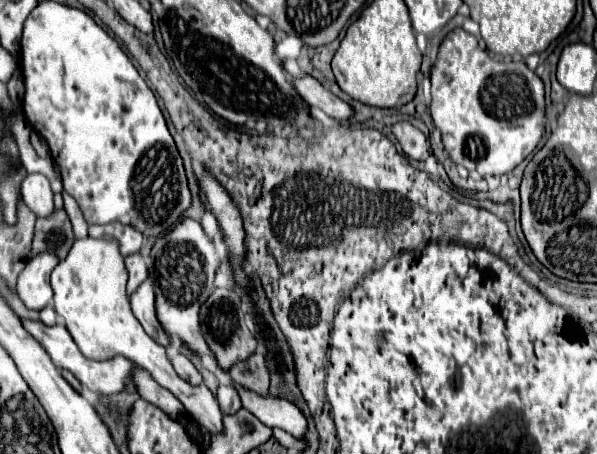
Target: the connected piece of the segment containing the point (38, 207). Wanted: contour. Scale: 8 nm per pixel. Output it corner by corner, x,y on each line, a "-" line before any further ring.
28,174
24,178
22,200
38,218
48,218
54,214
52,190
50,190
46,176
42,176
42,174

